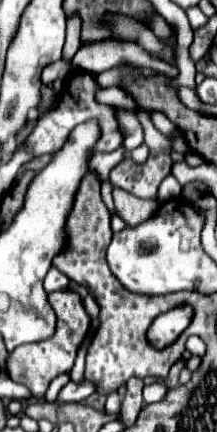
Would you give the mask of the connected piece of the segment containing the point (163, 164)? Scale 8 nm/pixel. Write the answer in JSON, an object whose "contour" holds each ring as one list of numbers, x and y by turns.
{"contour":[[143,120,141,126,145,126,145,144,149,144,149,160,143,166,133,164,131,158,125,158,119,162,111,174,109,180,113,186,127,190,133,196,141,196,145,200,159,200,159,184,171,174,171,144,169,138,165,138,151,120]]}

